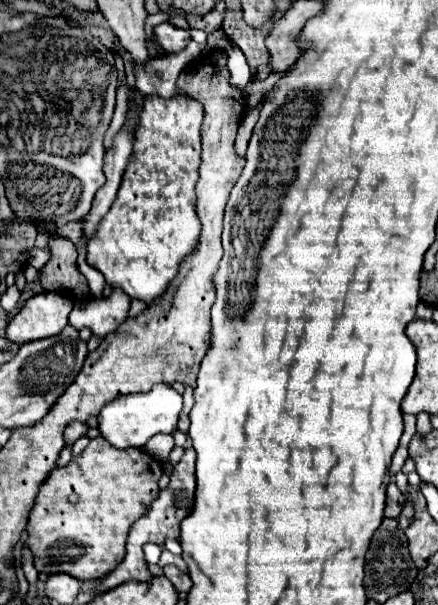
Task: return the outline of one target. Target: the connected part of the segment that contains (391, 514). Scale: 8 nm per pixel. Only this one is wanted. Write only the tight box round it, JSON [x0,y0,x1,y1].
[385,482,403,518]

